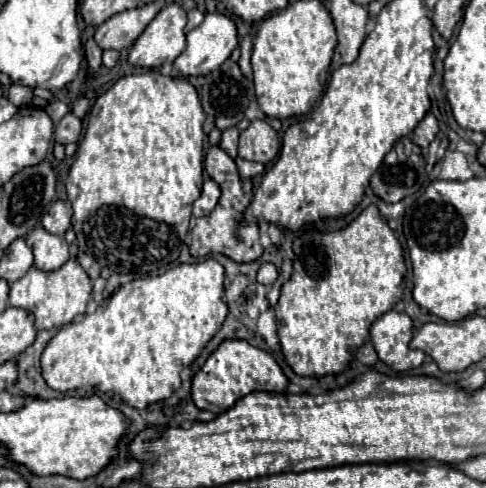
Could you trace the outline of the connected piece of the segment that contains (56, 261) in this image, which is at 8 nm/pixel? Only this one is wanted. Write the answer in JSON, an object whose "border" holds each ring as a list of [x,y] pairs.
{"border":[[[43,227],[33,229],[25,237],[27,245],[33,249],[35,267],[41,271],[55,271],[69,261],[69,245],[63,237],[47,233]]]}

